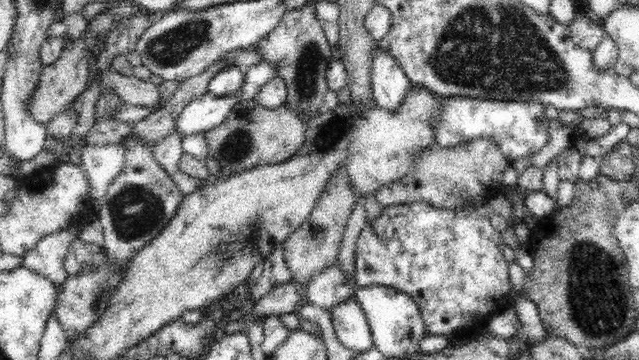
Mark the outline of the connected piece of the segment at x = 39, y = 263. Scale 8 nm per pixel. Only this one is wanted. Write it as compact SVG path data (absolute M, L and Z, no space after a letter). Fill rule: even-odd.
M71 221L65 228L44 236L24 255L22 265L53 281L55 285L63 284L68 277L64 269L64 260L71 243L81 232L83 222Z

